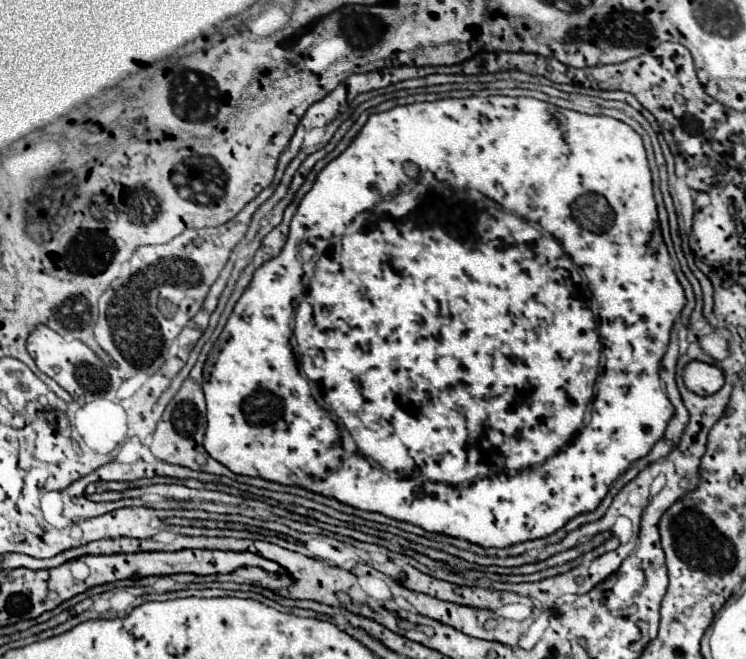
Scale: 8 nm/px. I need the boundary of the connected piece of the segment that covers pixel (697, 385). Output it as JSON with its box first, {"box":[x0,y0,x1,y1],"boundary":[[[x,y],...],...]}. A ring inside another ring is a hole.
{"box":[683,361,725,395],"boundary":[[[691,361],[685,369],[683,381],[687,389],[691,389],[697,395],[713,395],[719,391],[725,383],[725,373],[721,367],[703,363],[703,361]]]}

